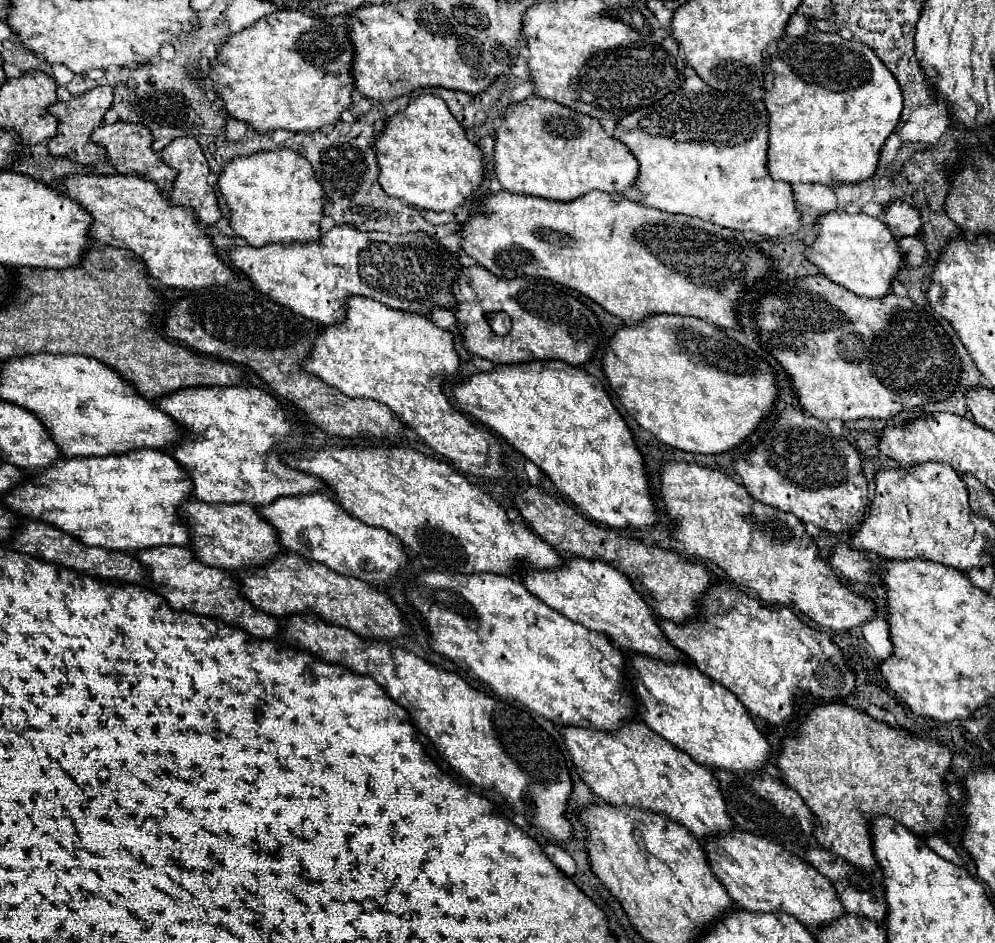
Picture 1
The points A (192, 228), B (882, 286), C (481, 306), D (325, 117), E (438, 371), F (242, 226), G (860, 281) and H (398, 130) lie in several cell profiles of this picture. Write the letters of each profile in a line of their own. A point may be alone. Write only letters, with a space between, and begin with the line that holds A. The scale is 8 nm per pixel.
A
B G
C
D
E
F
H

